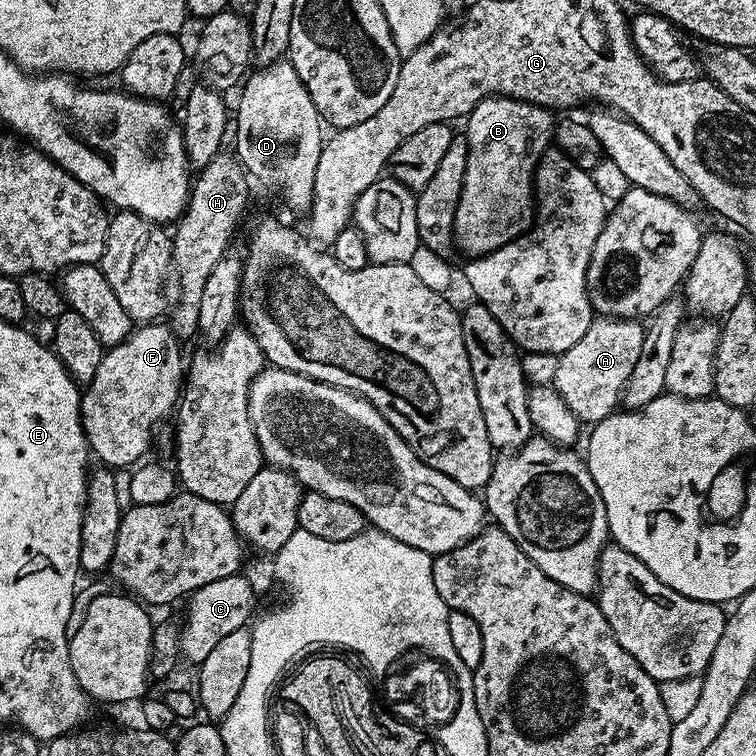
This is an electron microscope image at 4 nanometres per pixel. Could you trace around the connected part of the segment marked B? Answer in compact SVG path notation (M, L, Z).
M509 96L486 97L466 118L468 133L468 157L466 174L460 187L460 201L456 207L456 221L452 223L454 244L465 252L465 257L485 256L488 252L506 246L512 240L524 235L534 223L534 185L536 167L542 154L553 143L554 119L549 109L531 104L525 100L515 100Z

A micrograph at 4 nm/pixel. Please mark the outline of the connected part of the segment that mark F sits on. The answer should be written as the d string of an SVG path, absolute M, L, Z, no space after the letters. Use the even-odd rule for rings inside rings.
M150 322L140 327L137 327L127 339L116 345L111 345L104 353L102 362L99 363L97 373L91 382L85 387L85 390L81 393L80 399L80 417L83 420L84 433L87 434L87 440L91 453L101 459L99 460L103 465L110 468L122 470L125 468L133 467L138 464L145 456L143 456L152 440L152 430L157 424L158 420L171 415L171 412L175 409L177 402L182 394L182 387L184 381L184 375L186 372L185 361L182 362L182 352L180 350L181 341L176 333L167 325L160 325L160 322Z

